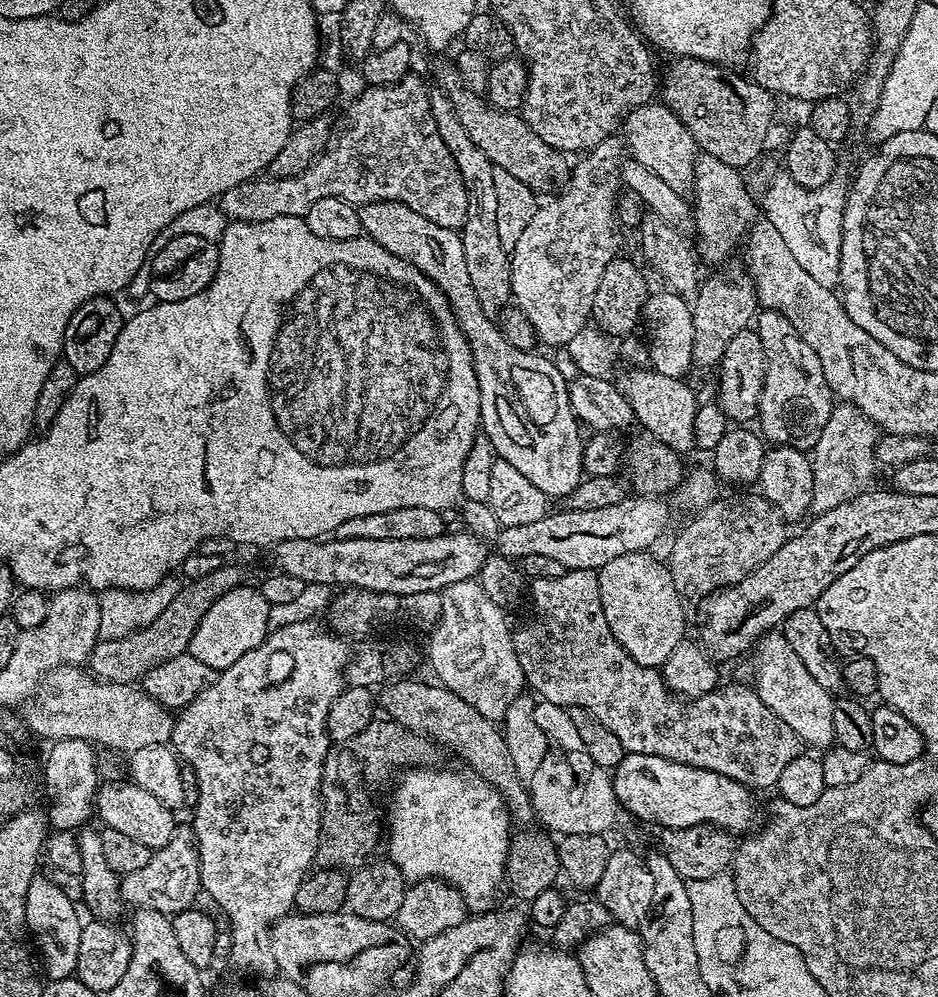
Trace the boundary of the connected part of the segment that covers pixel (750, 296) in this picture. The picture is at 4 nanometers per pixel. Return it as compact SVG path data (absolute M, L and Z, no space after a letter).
M716 276L713 280L705 279L701 283L694 293L691 305L694 318L693 365L697 369L715 369L722 354L726 354L726 346L734 339L734 334L738 334L755 321L758 311L756 289L745 281L743 284L740 280L727 280L724 276Z

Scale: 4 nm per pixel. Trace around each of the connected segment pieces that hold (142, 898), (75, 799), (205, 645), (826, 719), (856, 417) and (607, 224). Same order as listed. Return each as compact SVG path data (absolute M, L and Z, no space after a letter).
M178 828L169 842L153 851L146 865L121 877L120 897L131 907L158 910L173 916L191 907L201 893L200 859L197 856L196 838L190 828Z
M58 740L49 748L52 749L44 760L44 768L42 764L42 792L48 795L48 823L53 829L79 830L91 821L88 819L93 819L96 794L102 783L102 777L96 773L97 749L87 740Z
M248 582L241 583L239 588L226 590L212 606L202 614L202 620L194 630L194 636L190 638L188 653L198 662L206 662L213 670L223 670L234 666L246 650L254 650L267 638L269 629L267 624L269 604L266 598L262 598L259 587L248 585Z
M773 630L761 636L756 641L754 649L756 655L756 681L754 687L757 694L798 734L798 738L805 745L813 744L819 750L827 750L833 747L836 738L836 723L834 722L834 706L836 700L833 693L822 690L818 682L802 666L798 654L794 654L794 649L790 642L786 642L783 631Z
M840 402L833 407L826 427L822 430L822 438L810 450L812 473L814 474L814 498L811 511L819 514L826 510L834 510L834 506L842 506L859 492L865 491L878 470L876 446L878 429L875 422L853 404Z
M619 139L603 140L598 146L589 148L571 165L568 183L551 198L539 205L526 225L526 230L518 237L518 242L510 249L512 257L512 300L530 318L536 331L536 339L541 345L568 346L584 328L584 323L592 320L594 294L598 294L598 282L606 266L617 259L616 252L616 195L622 192L620 165L622 144Z

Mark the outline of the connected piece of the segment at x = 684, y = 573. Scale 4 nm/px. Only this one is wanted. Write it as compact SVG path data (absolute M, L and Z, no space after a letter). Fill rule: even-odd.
M721 495L713 504L699 509L677 534L666 563L674 586L685 601L707 601L731 584L742 582L788 539L790 532L784 529L786 521L780 511L764 495L755 495Z

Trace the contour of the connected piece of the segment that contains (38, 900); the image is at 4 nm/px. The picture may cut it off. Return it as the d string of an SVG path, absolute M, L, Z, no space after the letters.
M37 874L32 877L30 886L26 890L24 899L26 918L24 919L27 931L30 933L31 943L36 943L35 951L38 960L44 963L43 975L48 980L67 980L75 977L78 966L78 941L82 938L84 924L76 913L77 905L47 875Z

